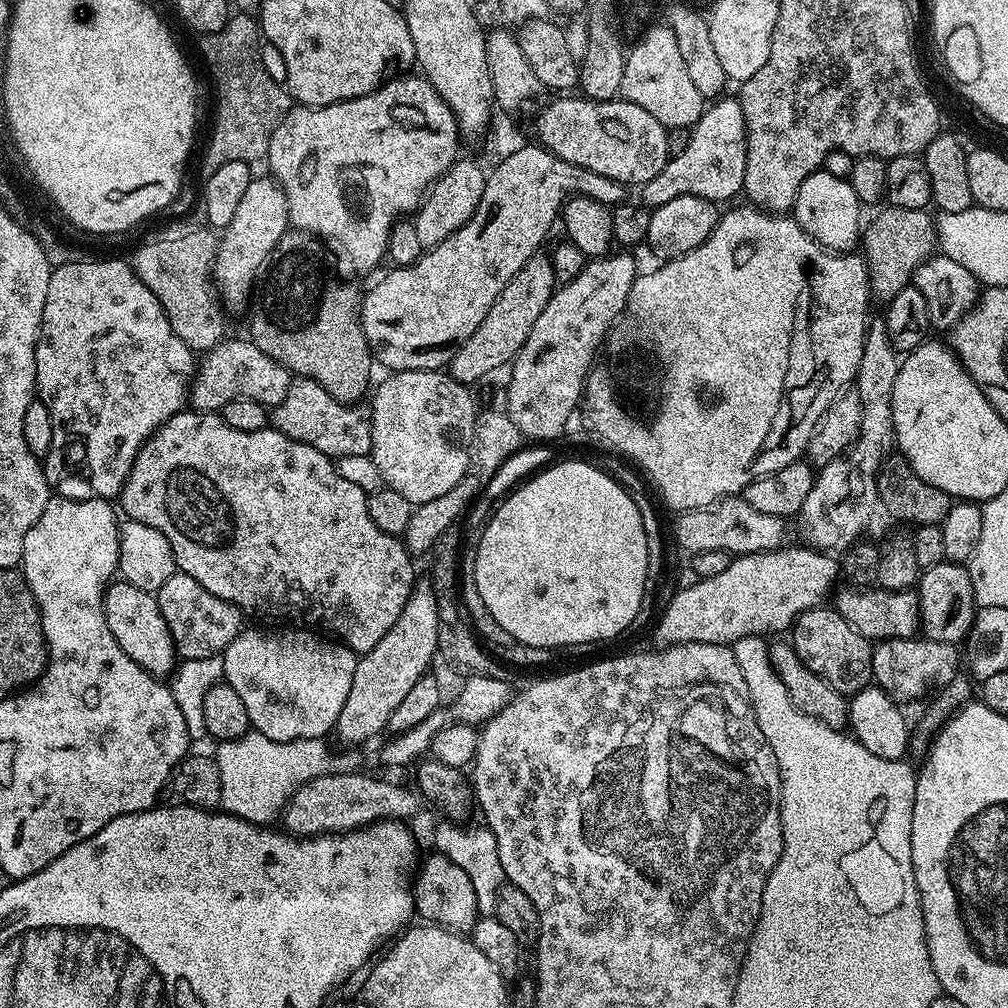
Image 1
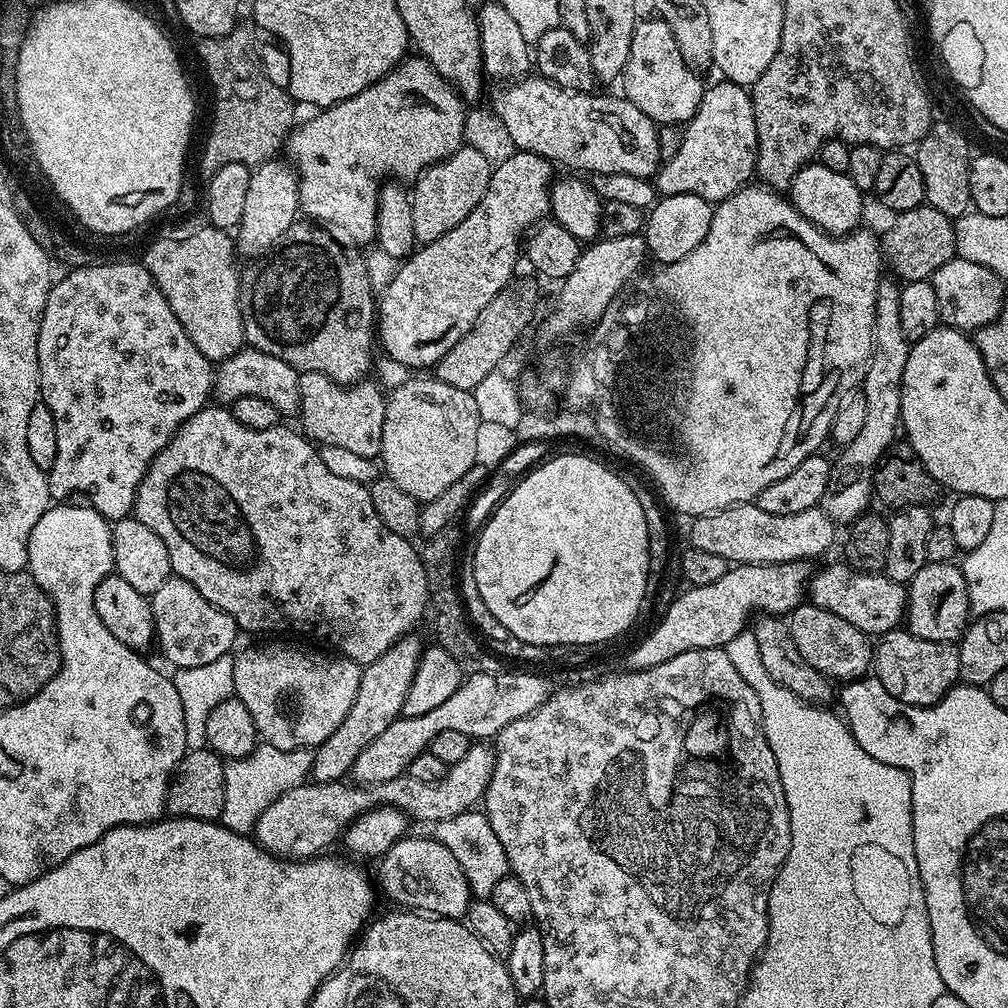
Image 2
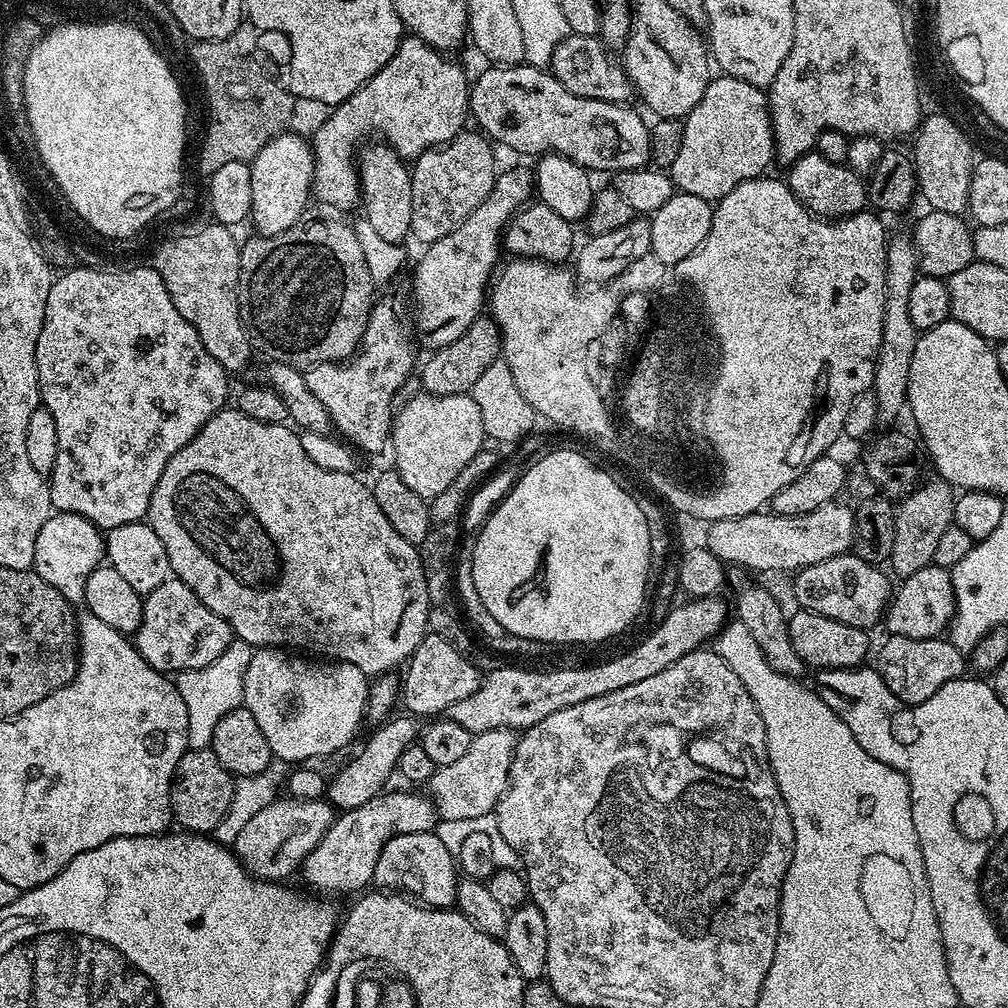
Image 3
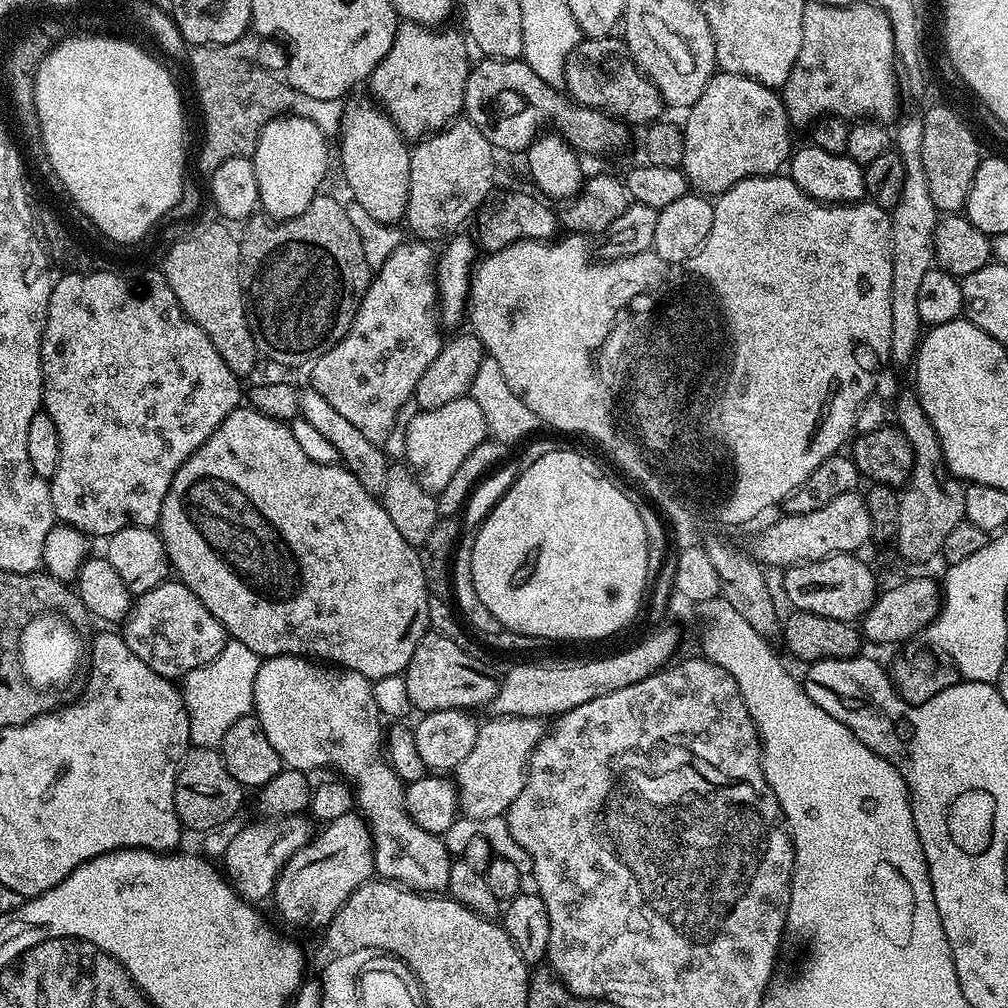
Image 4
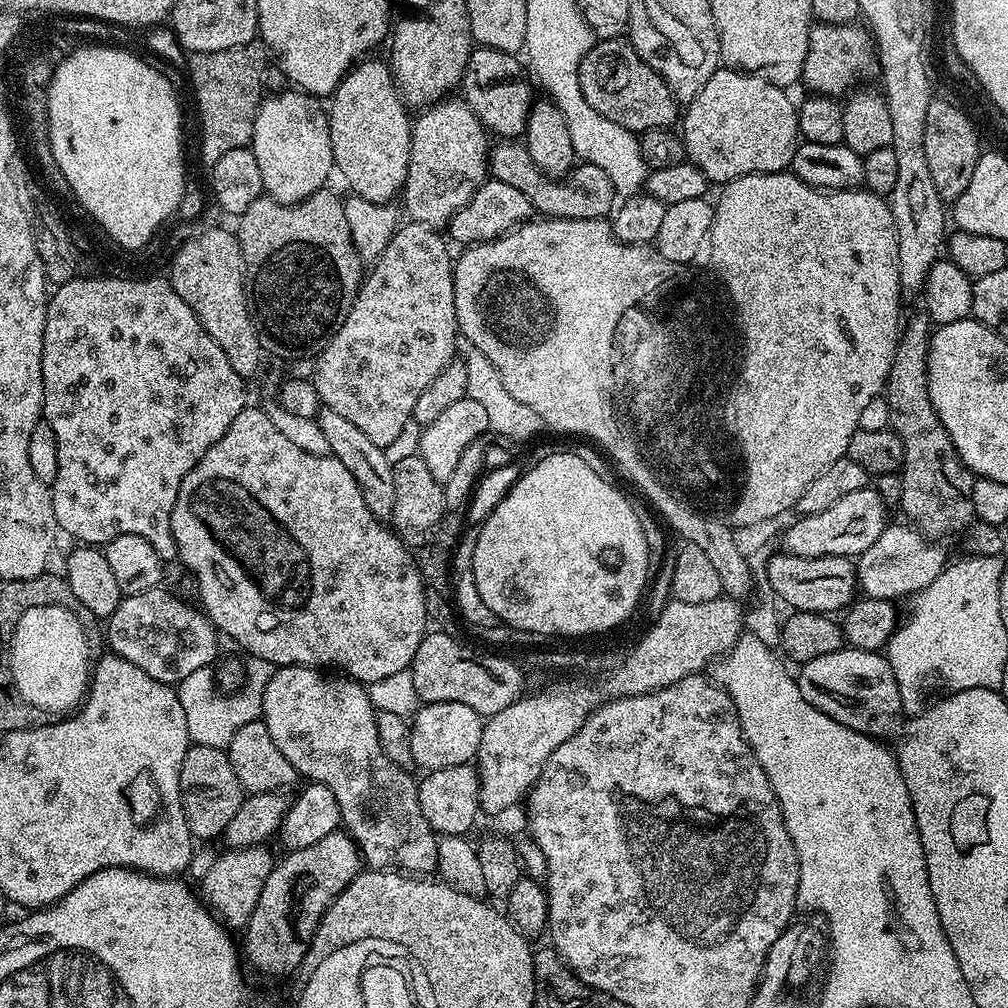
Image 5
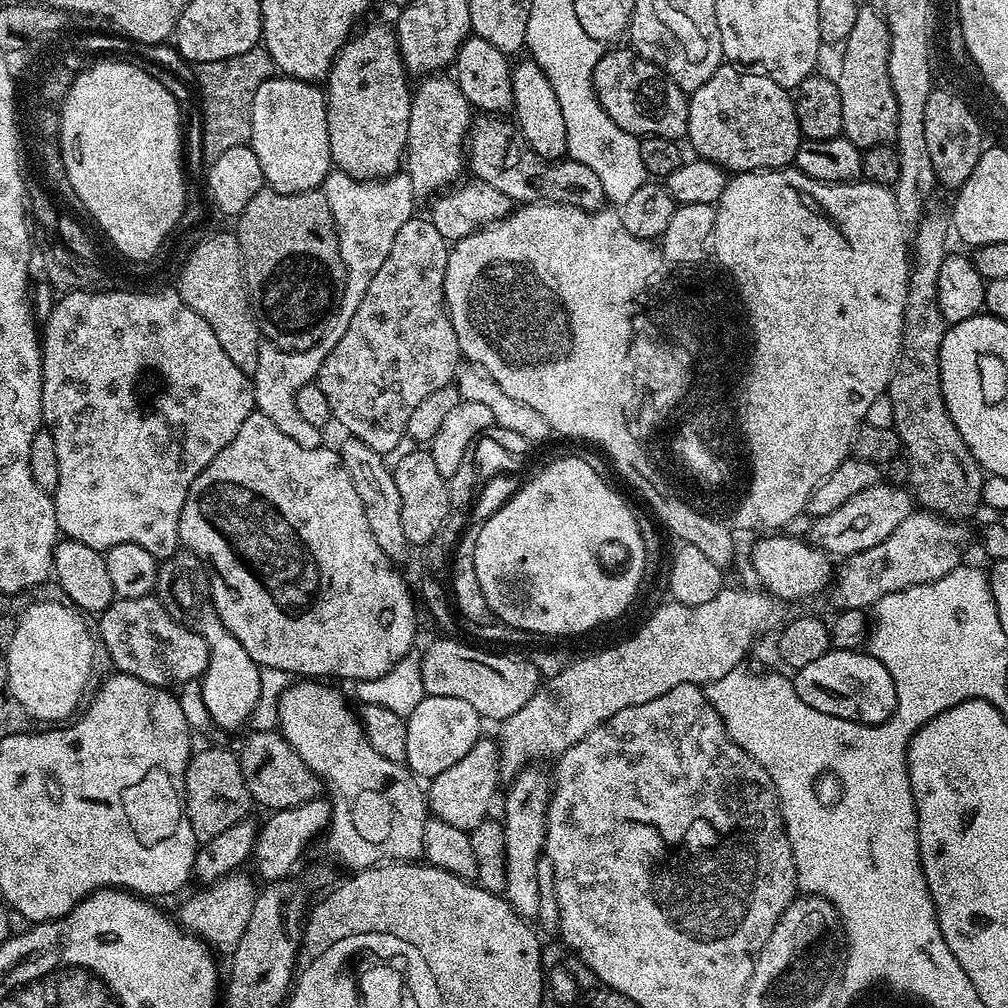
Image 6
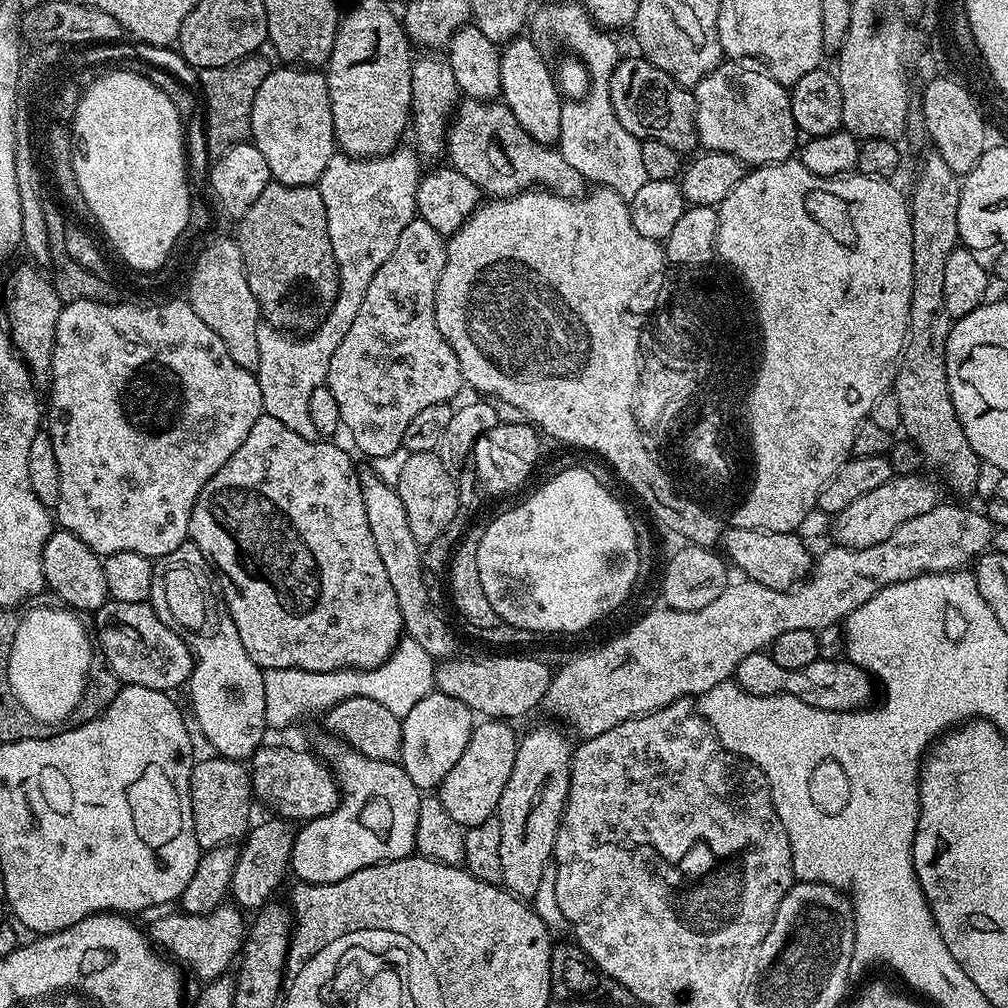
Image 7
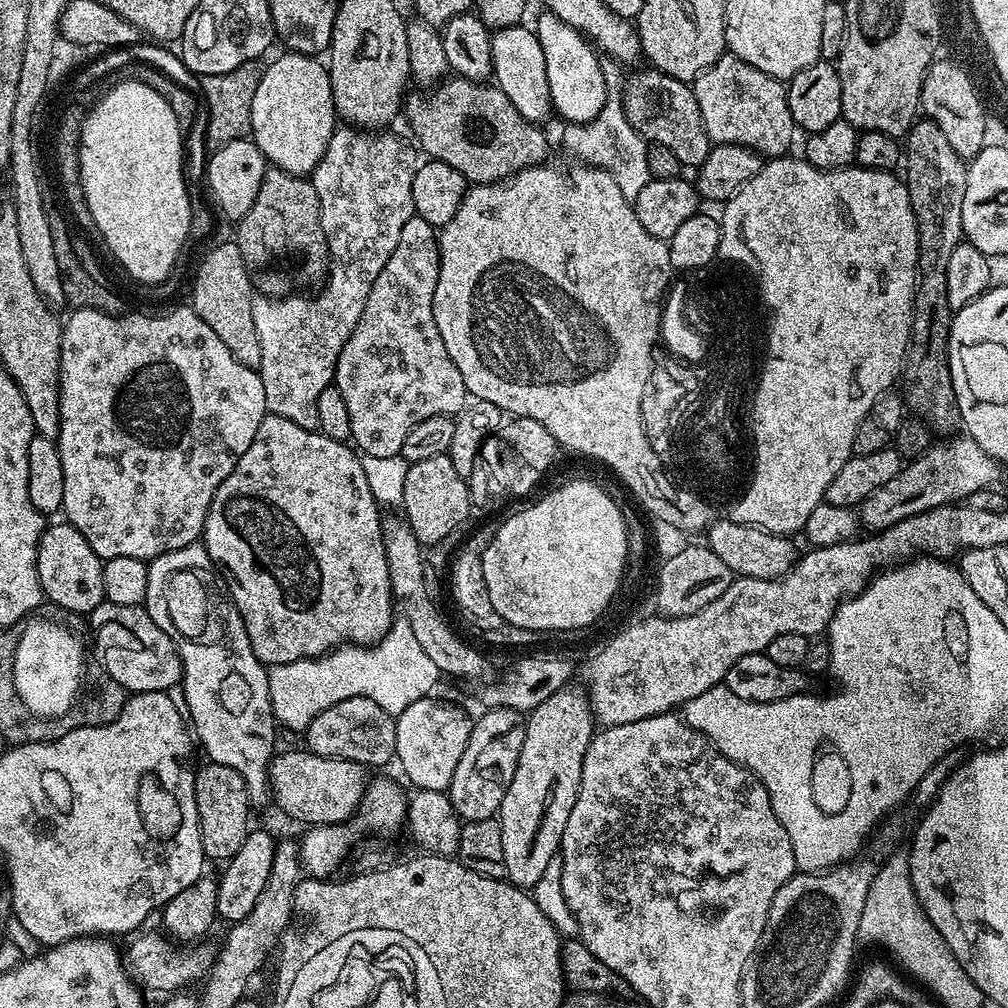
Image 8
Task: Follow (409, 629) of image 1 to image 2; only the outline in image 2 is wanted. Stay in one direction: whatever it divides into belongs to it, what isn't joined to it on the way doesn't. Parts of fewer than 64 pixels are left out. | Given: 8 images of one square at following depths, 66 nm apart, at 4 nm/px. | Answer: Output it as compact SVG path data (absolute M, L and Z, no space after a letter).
M416 634L404 636L382 658L363 665L358 682L358 694L354 694L354 706L350 706L350 714L342 718L338 730L326 738L326 742L315 745L312 758L311 779L317 784L334 784L343 781L349 775L362 750L390 726L390 722L399 720L406 702L406 693L410 691L410 682L414 682L414 674L418 670L418 662L422 651L422 643Z

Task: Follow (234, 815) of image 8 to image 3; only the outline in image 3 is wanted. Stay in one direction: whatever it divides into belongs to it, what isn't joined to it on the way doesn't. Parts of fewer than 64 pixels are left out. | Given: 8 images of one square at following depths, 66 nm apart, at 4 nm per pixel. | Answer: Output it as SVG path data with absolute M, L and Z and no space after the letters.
M193 748L184 753L172 776L172 818L183 831L197 834L215 833L234 797L236 780L218 762L208 748Z

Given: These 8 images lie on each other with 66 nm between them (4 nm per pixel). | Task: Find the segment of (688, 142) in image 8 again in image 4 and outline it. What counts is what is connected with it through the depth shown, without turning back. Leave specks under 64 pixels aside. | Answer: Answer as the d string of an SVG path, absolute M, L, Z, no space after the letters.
M615 35L597 40L581 39L570 58L566 58L564 88L567 95L583 108L597 108L630 126L646 126L663 115L664 103L660 92L634 63L627 44Z

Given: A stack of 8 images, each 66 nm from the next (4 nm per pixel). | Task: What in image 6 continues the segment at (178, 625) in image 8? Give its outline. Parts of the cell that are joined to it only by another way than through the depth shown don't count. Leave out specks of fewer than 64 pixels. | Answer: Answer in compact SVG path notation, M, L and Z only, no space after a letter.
M177 551L176 555L171 556L169 560L163 561L157 567L154 595L157 600L163 602L164 608L171 616L179 617L181 615L180 608L182 611L188 612L188 617L186 617L188 627L194 629L206 642L208 647L208 668L204 671L199 685L202 702L206 702L209 721L213 725L217 724L220 728L240 728L243 724L247 725L251 721L252 711L260 697L261 667L254 662L254 658L250 658L250 654L246 654L246 650L242 650L242 642L238 642L238 638L234 638L234 634L230 634L230 630L226 630L226 626L222 626L222 618L218 618L218 614L212 608L208 573L203 562L190 551Z

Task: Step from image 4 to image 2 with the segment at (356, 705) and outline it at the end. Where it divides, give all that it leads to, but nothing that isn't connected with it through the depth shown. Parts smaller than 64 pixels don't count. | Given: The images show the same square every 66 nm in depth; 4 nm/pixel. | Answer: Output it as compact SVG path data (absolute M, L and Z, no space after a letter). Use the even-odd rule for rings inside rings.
M256 644L234 656L235 699L250 710L256 735L278 750L296 751L326 742L350 714L361 665L339 654L307 652L292 644ZM405 835L379 861L380 884L392 888L396 884L396 872L406 895L412 899L411 907L421 914L440 916L444 920L460 920L467 917L468 905L474 897L466 874L453 854L438 840L427 836Z

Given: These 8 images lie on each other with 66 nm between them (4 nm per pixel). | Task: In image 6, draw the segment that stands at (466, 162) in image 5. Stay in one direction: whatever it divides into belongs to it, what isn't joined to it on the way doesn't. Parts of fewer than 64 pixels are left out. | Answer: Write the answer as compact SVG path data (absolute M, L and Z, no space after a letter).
M451 75L425 76L417 84L420 85L417 88L415 85L410 106L406 171L413 194L418 198L432 198L453 187L466 172L466 141L474 109Z

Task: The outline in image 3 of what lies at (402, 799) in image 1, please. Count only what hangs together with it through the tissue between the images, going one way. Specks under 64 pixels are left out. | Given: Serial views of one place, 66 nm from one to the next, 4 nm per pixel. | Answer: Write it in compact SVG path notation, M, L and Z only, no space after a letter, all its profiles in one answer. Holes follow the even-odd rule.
M506 728L477 732L458 762L437 767L435 774L426 782L426 792L436 805L440 820L480 818L495 813L496 803L508 788L510 762L514 758L517 739L517 733ZM277 798L272 804L263 807L239 831L234 851L240 857L241 864L257 880L284 882L292 871L303 865L304 859L322 842L326 830L330 830L334 819L334 809L327 799L293 800Z

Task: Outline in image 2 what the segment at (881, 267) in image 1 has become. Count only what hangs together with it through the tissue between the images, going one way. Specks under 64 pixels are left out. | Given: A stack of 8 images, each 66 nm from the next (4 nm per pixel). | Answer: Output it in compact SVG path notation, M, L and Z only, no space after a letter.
M925 202L914 210L899 213L893 220L896 221L885 230L884 236L882 232L882 256L901 281L927 280L938 266L957 255L956 226L953 217L942 214L942 210L934 210Z

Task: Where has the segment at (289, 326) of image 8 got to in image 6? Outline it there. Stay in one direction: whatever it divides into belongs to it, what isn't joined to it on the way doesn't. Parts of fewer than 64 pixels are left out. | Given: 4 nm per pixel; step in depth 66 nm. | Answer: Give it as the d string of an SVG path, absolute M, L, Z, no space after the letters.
M333 170L324 179L322 191L328 200L330 214L336 223L338 248L344 263L344 290L340 303L332 313L332 322L324 331L324 336L314 347L301 352L287 352L281 348L275 348L273 344L261 343L258 366L250 374L254 402L256 403L255 411L266 414L266 418L270 418L270 422L274 422L274 426L278 426L278 430L282 430L282 434L287 434L293 442L298 442L298 446L307 448L321 447L322 430L318 426L310 426L310 422L306 422L306 418L302 418L302 414L298 414L296 392L302 386L313 383L319 377L322 362L330 354L330 350L334 350L338 338L342 338L342 334L346 334L346 330L350 326L350 318L354 318L354 310L358 310L358 302L362 302L362 294L366 294L370 281L374 279L374 274L378 274L382 262L386 262L386 254L390 254L390 246L394 246L394 238L398 238L398 230L402 230L402 226L406 226L406 222L413 219L412 203L417 203L418 200L418 197L412 192L407 171L404 170L397 172L395 176L385 176L383 180L356 180L350 174Z

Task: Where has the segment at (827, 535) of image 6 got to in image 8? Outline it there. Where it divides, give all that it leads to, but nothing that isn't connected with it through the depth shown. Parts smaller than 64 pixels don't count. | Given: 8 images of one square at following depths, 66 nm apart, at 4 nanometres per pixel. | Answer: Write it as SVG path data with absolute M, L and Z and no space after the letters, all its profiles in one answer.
M956 434L933 443L931 448L917 460L905 463L882 490L874 490L870 499L859 505L858 516L868 530L883 530L902 522L911 516L922 514L926 510L934 510L943 504L955 504L967 501L974 490L991 488L1000 476L1002 465L995 460L974 438L967 434Z

